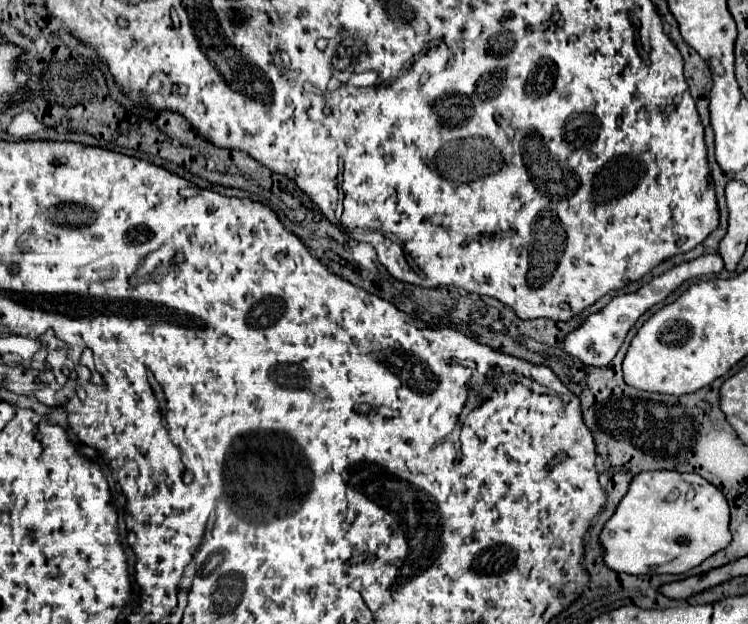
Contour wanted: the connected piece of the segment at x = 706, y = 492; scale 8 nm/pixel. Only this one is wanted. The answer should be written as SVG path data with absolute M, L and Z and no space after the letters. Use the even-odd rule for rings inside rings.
M677 470L639 472L619 502L615 514L605 522L599 544L603 546L603 562L607 568L625 574L683 574L699 566L711 554L723 550L731 540L729 504L725 496L699 474L683 474Z

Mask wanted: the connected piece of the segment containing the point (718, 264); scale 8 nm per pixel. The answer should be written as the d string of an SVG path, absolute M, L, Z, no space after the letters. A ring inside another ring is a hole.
M705 254L701 258L695 258L691 262L683 262L675 268L671 268L669 272L653 278L651 282L643 284L637 292L633 294L623 294L623 296L615 296L601 312L591 314L579 328L575 328L573 332L569 332L563 340L563 350L575 358L579 358L583 364L587 366L605 366L613 360L613 356L617 354L619 346L623 344L629 328L639 320L639 316L643 312L647 312L651 306L663 302L673 290L677 290L685 280L689 278L699 278L699 276L711 276L723 270L723 260L719 254Z

